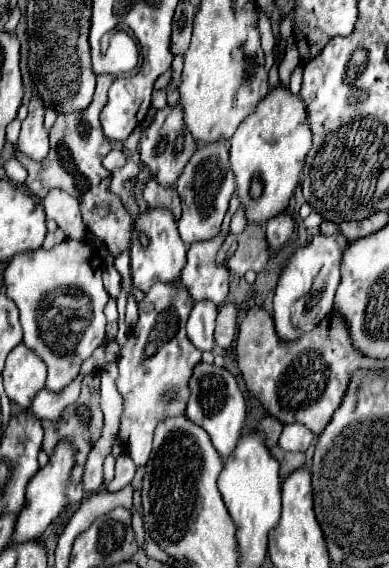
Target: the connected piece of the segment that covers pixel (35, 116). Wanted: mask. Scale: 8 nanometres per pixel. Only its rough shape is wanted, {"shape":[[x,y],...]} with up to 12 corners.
{"shape":[[38,95],[28,105],[28,117],[16,149],[36,161],[50,151],[44,129],[44,105]]}

